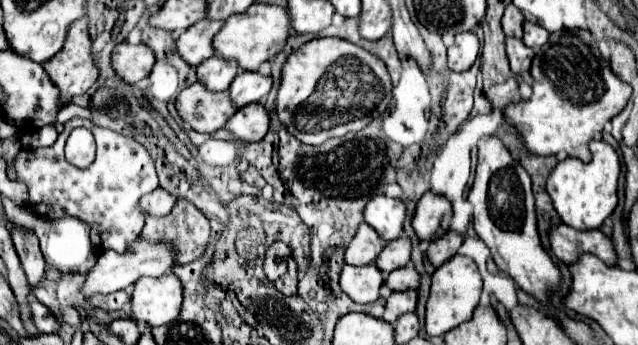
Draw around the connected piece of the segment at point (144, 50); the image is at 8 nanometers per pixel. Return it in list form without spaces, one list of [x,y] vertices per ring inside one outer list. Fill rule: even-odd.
[[[120,43],[112,51],[112,65],[116,73],[128,83],[136,83],[150,75],[154,67],[154,53],[144,43],[132,45],[132,43]]]

